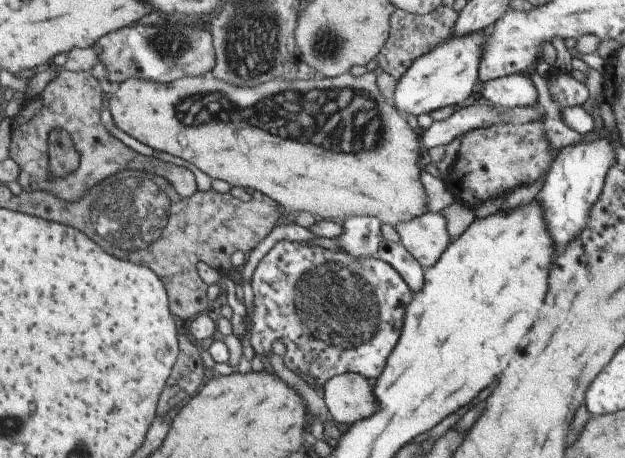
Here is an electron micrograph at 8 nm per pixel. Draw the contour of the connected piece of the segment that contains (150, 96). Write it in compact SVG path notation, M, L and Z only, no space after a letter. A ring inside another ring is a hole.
M349 71L338 77L328 78L328 80L314 78L314 80L288 82L288 84L286 84L286 80L276 80L274 78L266 84L254 86L254 88L238 88L238 86L232 86L228 82L222 82L222 80L214 78L212 74L210 76L200 76L200 78L185 77L170 83L130 78L118 84L116 91L109 96L109 99L108 109L114 119L114 125L127 135L142 144L148 145L154 151L168 152L174 157L193 164L211 179L226 181L232 187L242 187L252 193L260 192L284 207L288 212L296 212L296 214L308 212L313 216L318 216L318 218L331 219L340 225L348 218L369 215L378 218L381 223L391 224L394 228L401 221L408 221L429 212L427 210L427 197L420 183L420 172L424 169L423 164L426 161L421 142L407 124L406 118L393 108L391 102L382 97L374 72L354 77Z

